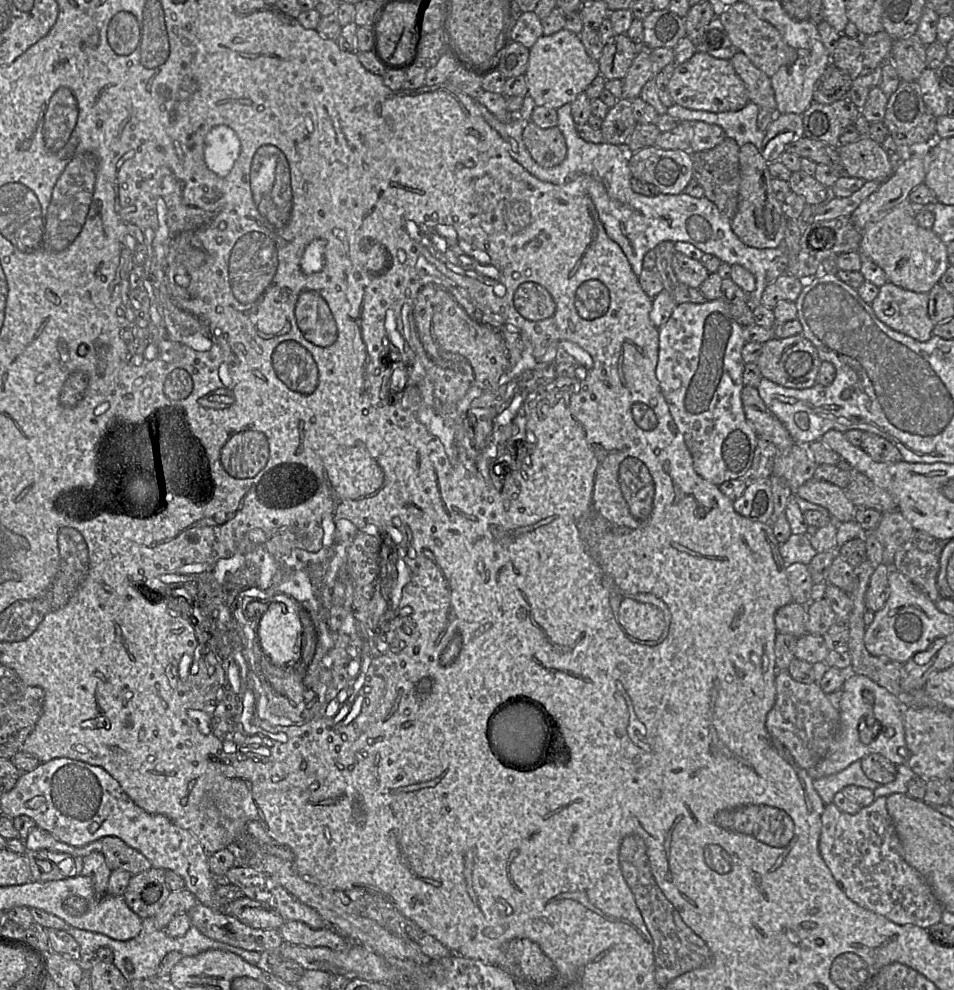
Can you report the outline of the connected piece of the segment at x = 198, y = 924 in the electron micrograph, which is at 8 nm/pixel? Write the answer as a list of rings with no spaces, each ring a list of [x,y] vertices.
[[[197,903],[188,911],[191,924],[205,936],[225,944],[264,955],[277,951],[284,940],[277,929],[256,929],[224,911]]]

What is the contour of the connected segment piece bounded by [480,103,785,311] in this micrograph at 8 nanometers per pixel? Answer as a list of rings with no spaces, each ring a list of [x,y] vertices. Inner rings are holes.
[[[567,103],[557,109],[557,127],[560,129],[565,138],[567,154],[562,163],[552,168],[544,168],[540,166],[531,157],[523,142],[523,130],[528,121],[523,120],[519,113],[512,113],[513,117],[510,121],[502,122],[490,113],[483,104],[481,104],[480,111],[485,121],[502,137],[506,143],[506,149],[511,157],[523,166],[529,173],[545,182],[561,185],[563,187],[571,187],[571,190],[586,191],[594,203],[598,217],[607,235],[621,247],[637,277],[639,277],[643,270],[644,255],[649,250],[654,249],[659,243],[663,241],[688,242],[700,249],[703,253],[712,254],[718,257],[722,262],[728,263],[729,265],[738,264],[749,270],[755,276],[756,286],[754,291],[748,296],[748,303],[752,307],[752,311],[755,307],[761,304],[762,295],[767,285],[767,271],[771,263],[777,257],[785,253],[785,248],[783,246],[765,249],[747,246],[732,230],[732,219],[728,219],[725,215],[723,215],[717,206],[705,196],[695,198],[684,192],[678,195],[660,193],[654,197],[648,197],[634,192],[631,188],[632,175],[628,165],[629,151],[625,148],[625,146],[618,146],[605,142],[592,143],[582,139],[576,130],[576,124],[572,117],[571,103]]]

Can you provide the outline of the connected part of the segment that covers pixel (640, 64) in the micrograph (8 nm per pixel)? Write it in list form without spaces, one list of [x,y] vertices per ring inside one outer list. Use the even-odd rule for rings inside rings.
[[[650,50],[638,52],[626,74],[622,79],[622,98],[633,100],[640,96],[643,86],[657,74]]]

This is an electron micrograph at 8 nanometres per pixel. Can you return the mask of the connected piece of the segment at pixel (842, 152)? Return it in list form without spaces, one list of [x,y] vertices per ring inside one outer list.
[[[870,137],[837,147],[844,173],[868,181],[884,181],[894,171],[895,159]]]

